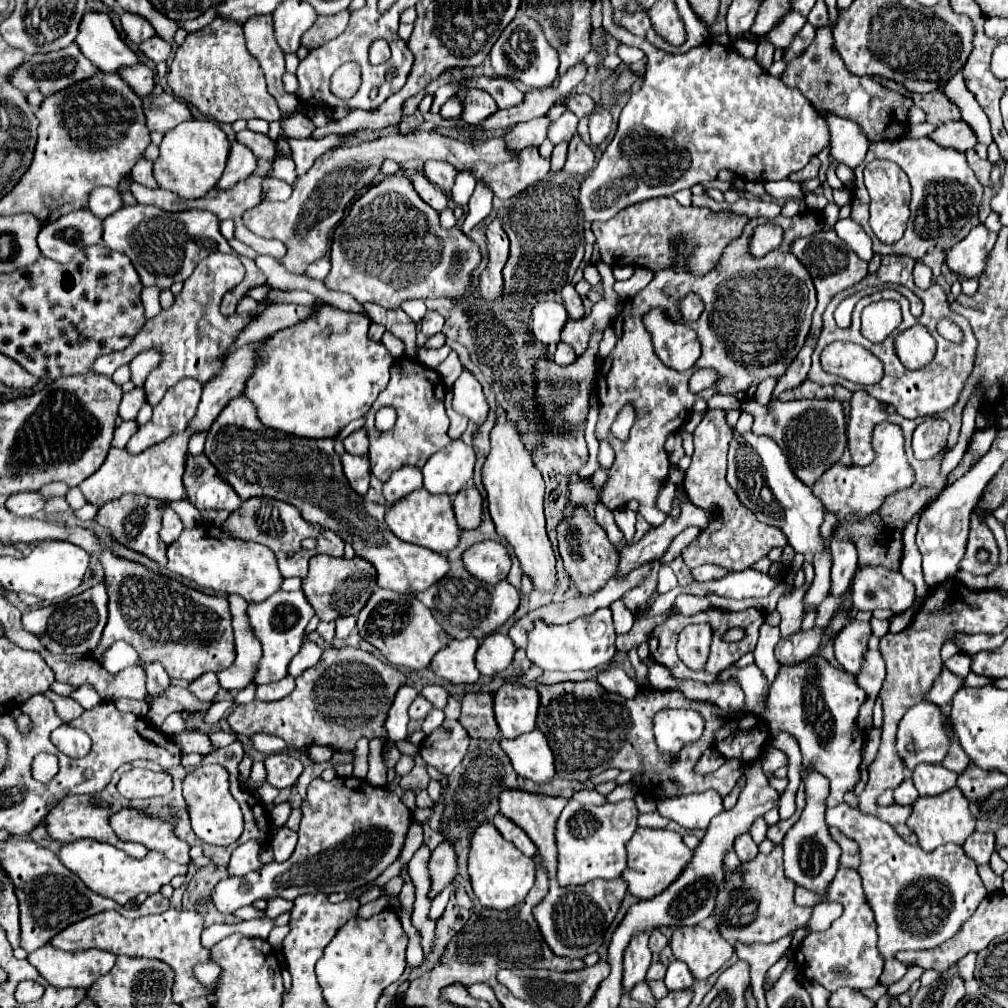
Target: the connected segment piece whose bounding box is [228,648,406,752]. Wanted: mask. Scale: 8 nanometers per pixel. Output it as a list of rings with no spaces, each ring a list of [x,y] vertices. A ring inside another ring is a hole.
[[[330,648],[330,650],[324,650],[324,654],[316,666],[304,670],[296,678],[296,688],[292,690],[292,694],[288,694],[286,698],[276,700],[276,702],[252,700],[250,704],[238,704],[234,708],[236,712],[232,712],[228,716],[228,724],[236,734],[278,736],[286,744],[290,744],[290,748],[294,748],[294,750],[298,750],[302,746],[310,746],[310,744],[324,744],[324,746],[334,746],[340,752],[348,752],[356,746],[356,742],[362,736],[366,736],[366,738],[384,736],[382,726],[386,722],[386,714],[392,706],[394,694],[398,692],[398,688],[404,682],[406,682],[406,676],[398,668],[380,662],[370,652],[364,652],[358,648]]]

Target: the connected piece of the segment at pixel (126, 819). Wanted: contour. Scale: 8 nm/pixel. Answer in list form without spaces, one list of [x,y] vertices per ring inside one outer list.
[[[123,808],[110,817],[110,825],[118,838],[144,844],[148,850],[162,850],[166,858],[188,864],[190,846],[174,834],[176,822],[151,817],[132,808]]]

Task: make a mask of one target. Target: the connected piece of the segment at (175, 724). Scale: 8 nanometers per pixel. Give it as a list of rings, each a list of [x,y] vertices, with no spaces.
[[[173,712],[171,715],[169,715],[169,724],[163,725],[162,725],[163,728],[161,729],[164,731],[163,733],[168,735],[180,733],[185,729],[185,723],[181,718],[180,712]]]

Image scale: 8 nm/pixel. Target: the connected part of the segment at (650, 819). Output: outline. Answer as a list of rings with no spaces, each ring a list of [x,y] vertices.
[[[650,812],[650,814],[640,814],[638,824],[640,826],[648,826],[648,828],[666,828],[668,818],[660,816],[658,812]]]

